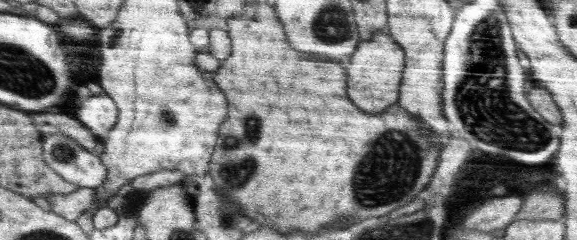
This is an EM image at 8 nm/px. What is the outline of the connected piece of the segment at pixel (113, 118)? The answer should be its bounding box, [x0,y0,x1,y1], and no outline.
[74,95,121,138]

